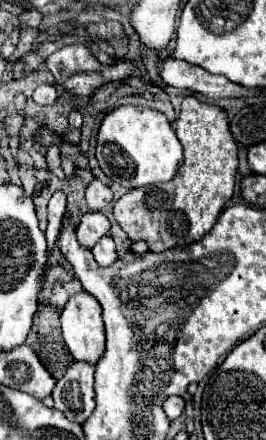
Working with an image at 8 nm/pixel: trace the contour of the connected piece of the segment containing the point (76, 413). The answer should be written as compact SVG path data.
M74 362L56 382L52 398L66 418L84 424L94 410L94 366Z

